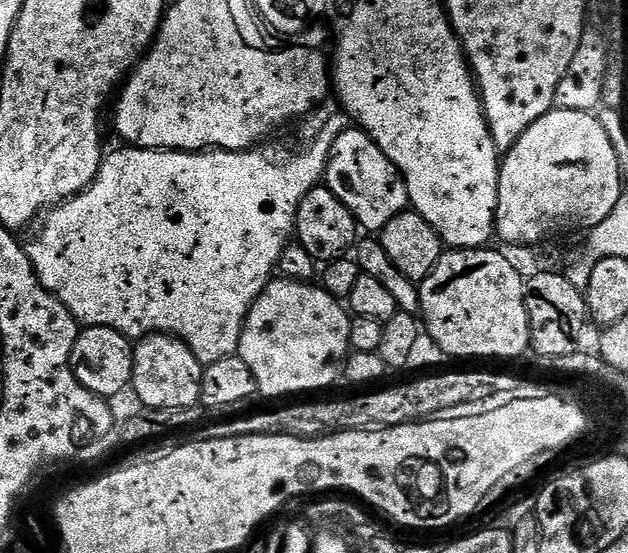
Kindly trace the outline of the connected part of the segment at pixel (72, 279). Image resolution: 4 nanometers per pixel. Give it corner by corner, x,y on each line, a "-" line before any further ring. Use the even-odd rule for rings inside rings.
340,115
331,117
322,126
321,133
302,152
295,153
290,160
285,160
282,164
277,160
269,161
267,157
260,156
257,150
158,150
121,146
125,148
111,153
110,156
108,153
102,159
101,169
97,171
96,178
90,182
88,188
77,196
72,196
65,203
48,209
41,233
33,241
28,241
29,261
39,282
56,300
63,302
63,306
71,310
78,325
85,328
110,328
123,334
130,342
143,340
154,334
175,336
189,347
191,354
195,354
195,358
203,366
219,362
219,358
234,355
251,306
269,281
274,279
281,255
294,239
299,202
303,202
310,190
324,181
325,167
335,146
335,138
339,138
339,134
343,134
346,128
350,127
350,117

